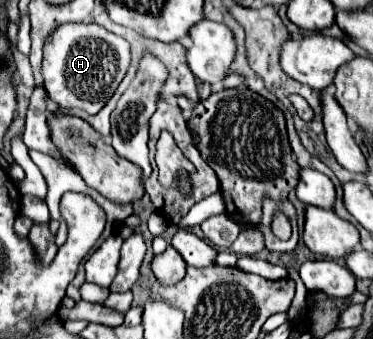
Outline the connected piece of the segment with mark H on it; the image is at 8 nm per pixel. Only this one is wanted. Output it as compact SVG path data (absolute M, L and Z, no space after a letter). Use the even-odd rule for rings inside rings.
M97 23L59 25L43 45L45 91L51 101L63 109L83 109L89 115L99 113L115 93L129 67L129 43Z

